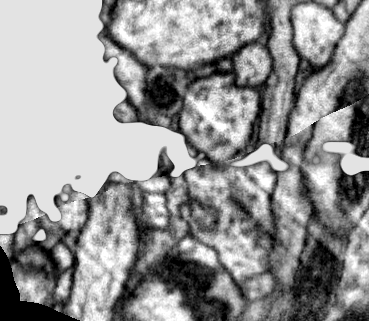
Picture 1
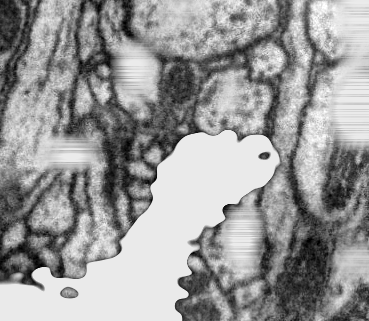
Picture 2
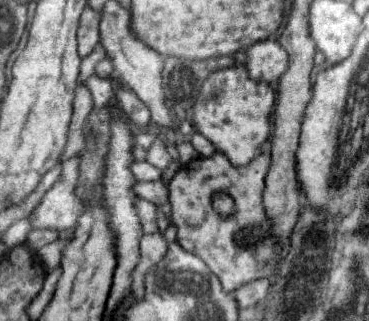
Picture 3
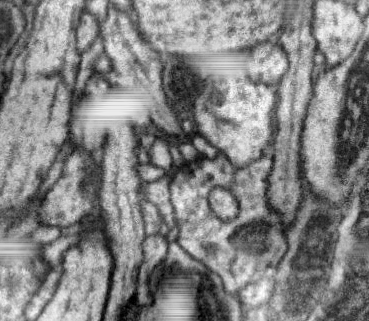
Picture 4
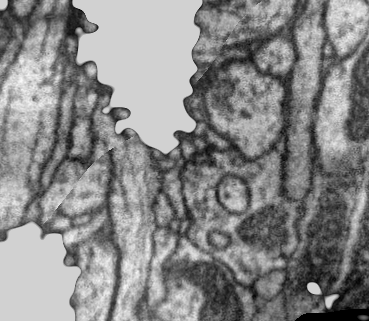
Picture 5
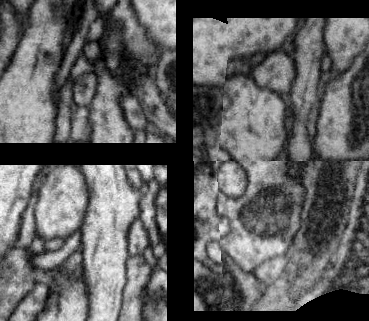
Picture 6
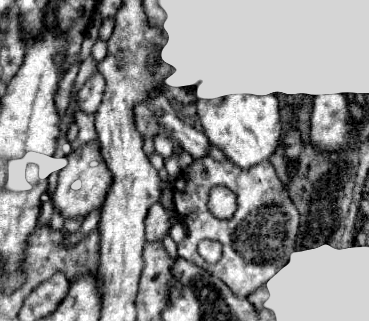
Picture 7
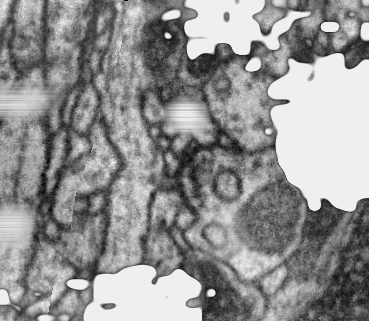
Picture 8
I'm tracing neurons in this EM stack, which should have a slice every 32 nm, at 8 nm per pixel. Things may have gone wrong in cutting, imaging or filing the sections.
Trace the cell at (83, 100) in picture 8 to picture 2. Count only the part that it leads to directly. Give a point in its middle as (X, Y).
(102, 88)

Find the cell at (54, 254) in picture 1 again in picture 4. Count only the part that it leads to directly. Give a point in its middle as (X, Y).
(52, 254)

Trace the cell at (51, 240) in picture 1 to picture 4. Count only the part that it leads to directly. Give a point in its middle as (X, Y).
(45, 235)

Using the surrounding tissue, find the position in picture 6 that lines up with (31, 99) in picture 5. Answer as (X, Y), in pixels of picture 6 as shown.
(32, 86)

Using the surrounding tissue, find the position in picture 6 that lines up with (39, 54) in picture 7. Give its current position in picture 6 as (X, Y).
(31, 50)

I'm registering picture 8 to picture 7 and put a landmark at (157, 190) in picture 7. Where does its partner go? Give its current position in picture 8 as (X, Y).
(162, 174)

